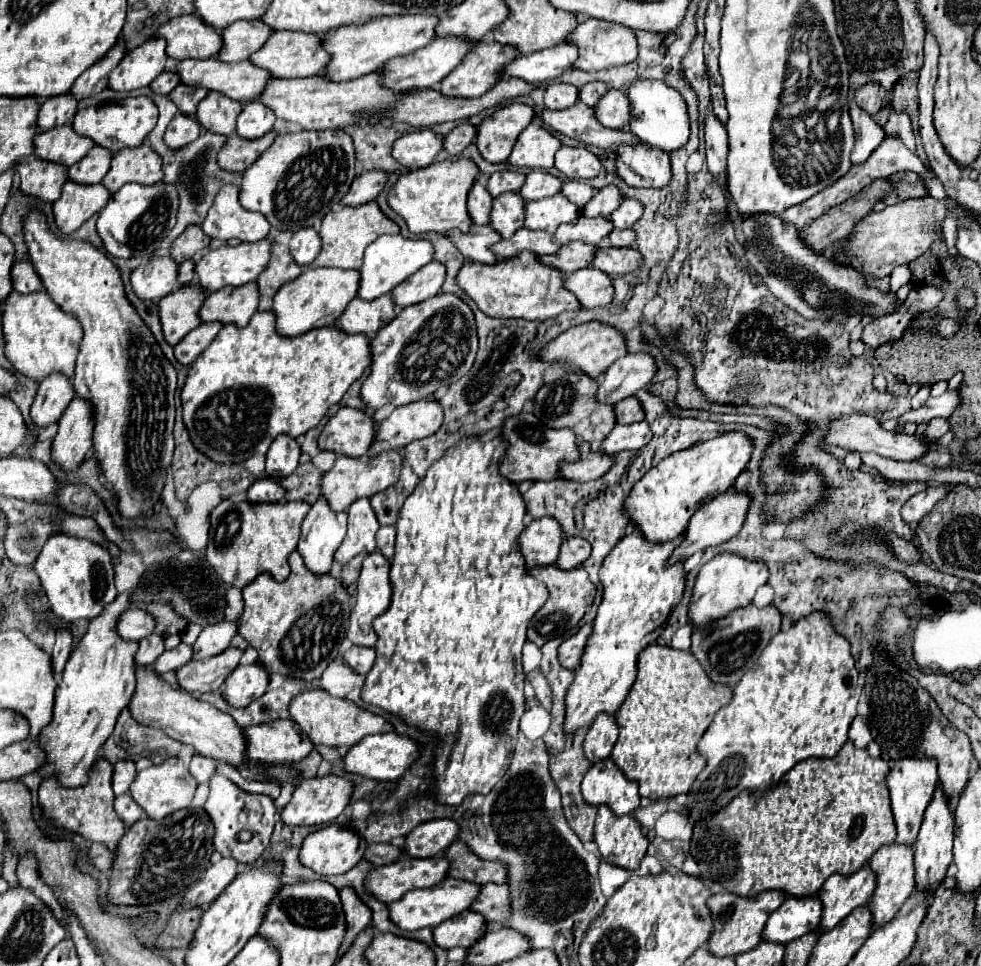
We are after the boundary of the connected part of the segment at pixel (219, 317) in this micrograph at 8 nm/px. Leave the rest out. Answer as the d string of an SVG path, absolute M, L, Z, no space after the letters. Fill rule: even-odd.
M255 282L247 286L225 286L223 290L211 292L201 310L199 316L203 322L217 320L217 322L233 322L239 328L247 326L251 316L259 308L259 288Z

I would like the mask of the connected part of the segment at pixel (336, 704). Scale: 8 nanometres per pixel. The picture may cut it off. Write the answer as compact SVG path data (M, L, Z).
M309 690L299 694L299 698L291 702L291 718L303 728L311 742L325 746L355 746L355 742L363 740L365 736L393 730L393 726L383 716L359 708L353 700L335 698L325 690Z

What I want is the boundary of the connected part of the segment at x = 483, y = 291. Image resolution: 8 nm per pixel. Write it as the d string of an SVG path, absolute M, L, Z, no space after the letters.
M525 250L515 258L499 260L497 264L465 262L457 274L459 286L477 302L479 310L491 318L525 318L525 320L551 320L569 310L581 310L581 304L565 284L565 276L543 264L537 254Z

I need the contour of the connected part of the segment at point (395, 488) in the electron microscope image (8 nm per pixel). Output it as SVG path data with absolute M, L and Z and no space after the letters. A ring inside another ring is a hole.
M405 466L401 470L397 484L389 486L387 490L383 490L371 498L371 506L373 506L381 526L391 526L397 522L399 506L403 506L407 494L411 494L411 490L415 490L417 482L419 482L419 476Z

